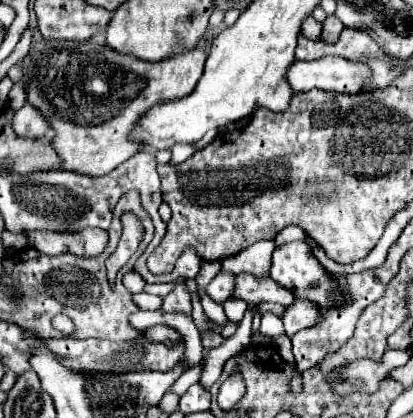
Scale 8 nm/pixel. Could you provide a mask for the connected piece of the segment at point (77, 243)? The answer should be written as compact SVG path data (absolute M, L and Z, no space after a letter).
M83 228L79 232L49 232L49 230L31 230L27 242L45 254L73 252L77 256L101 254L107 246L107 232L101 228Z

